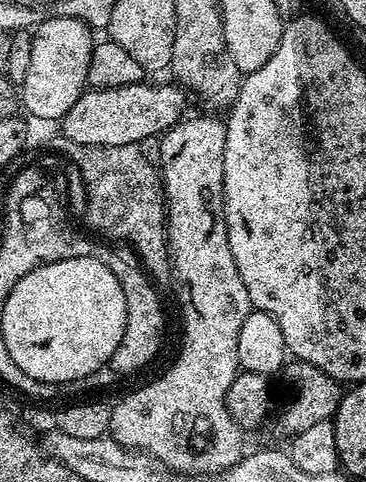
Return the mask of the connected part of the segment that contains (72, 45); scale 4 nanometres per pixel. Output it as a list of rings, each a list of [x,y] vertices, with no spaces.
[[[45,16],[32,33],[30,67],[22,86],[22,109],[40,121],[59,122],[74,107],[88,85],[88,68],[94,44],[93,30],[78,19]]]

